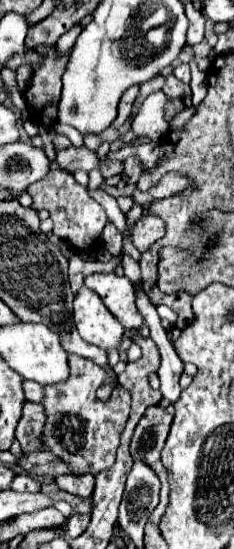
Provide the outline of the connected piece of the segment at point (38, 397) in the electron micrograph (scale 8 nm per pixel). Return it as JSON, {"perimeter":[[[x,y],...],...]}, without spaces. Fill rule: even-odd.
{"perimeter":[[[25,380],[23,388],[25,388],[25,396],[29,402],[43,402],[43,396],[45,396],[43,384],[37,384],[33,380]]]}

